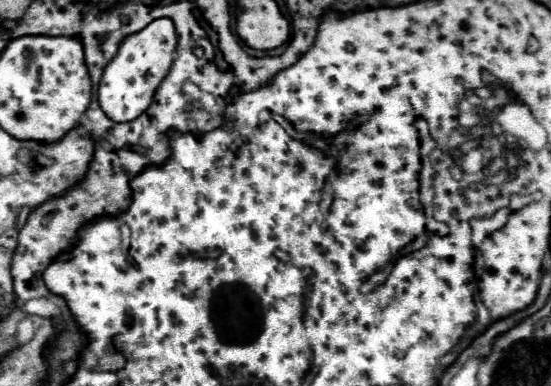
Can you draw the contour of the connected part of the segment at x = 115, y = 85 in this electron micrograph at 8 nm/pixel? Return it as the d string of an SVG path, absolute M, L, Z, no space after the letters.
M156 19L156 23L150 23L148 27L144 27L144 31L128 35L128 39L124 39L124 43L120 45L116 57L104 69L100 81L102 111L116 123L126 123L140 117L154 101L158 85L166 79L174 61L174 49L176 31L170 19Z

